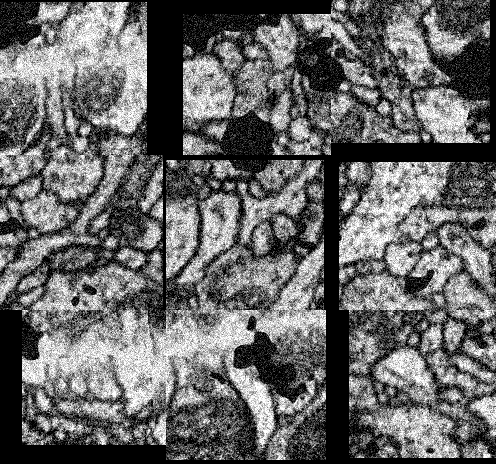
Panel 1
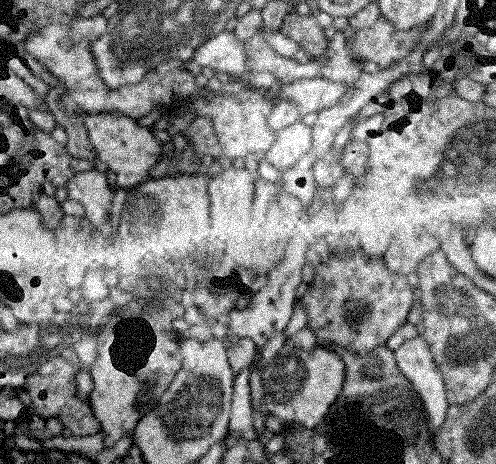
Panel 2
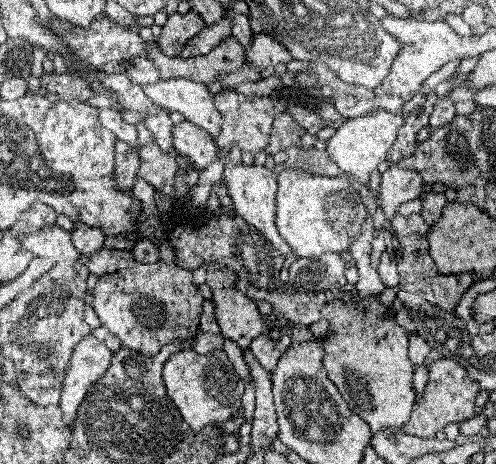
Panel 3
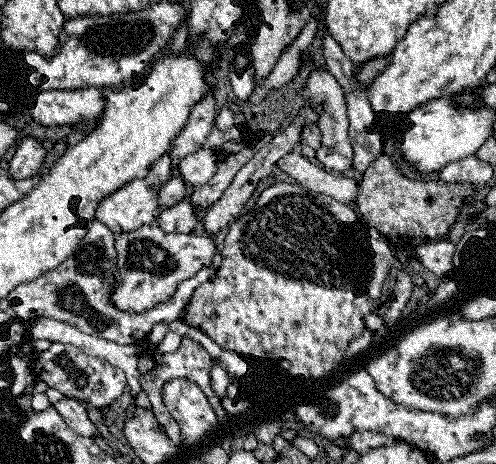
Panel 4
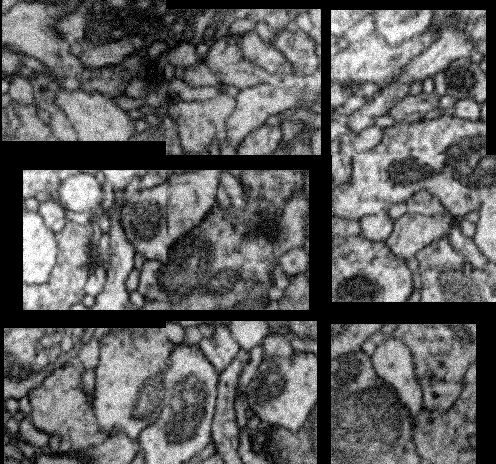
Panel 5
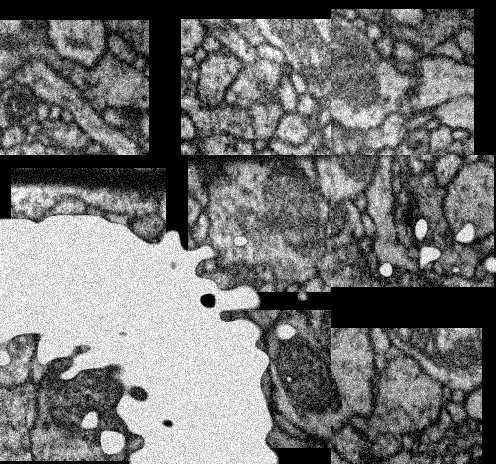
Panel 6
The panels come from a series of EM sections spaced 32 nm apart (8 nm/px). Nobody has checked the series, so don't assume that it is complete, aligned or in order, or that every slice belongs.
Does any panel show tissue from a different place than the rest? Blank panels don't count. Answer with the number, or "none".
4

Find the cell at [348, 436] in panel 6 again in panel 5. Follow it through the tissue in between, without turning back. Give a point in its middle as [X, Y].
[109, 457]

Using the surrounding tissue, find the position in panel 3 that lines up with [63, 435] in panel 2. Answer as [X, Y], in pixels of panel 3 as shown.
[442, 436]

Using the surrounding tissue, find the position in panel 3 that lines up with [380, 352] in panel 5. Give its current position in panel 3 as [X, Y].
[103, 347]

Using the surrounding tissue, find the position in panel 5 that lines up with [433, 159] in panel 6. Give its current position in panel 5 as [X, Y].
[67, 208]

